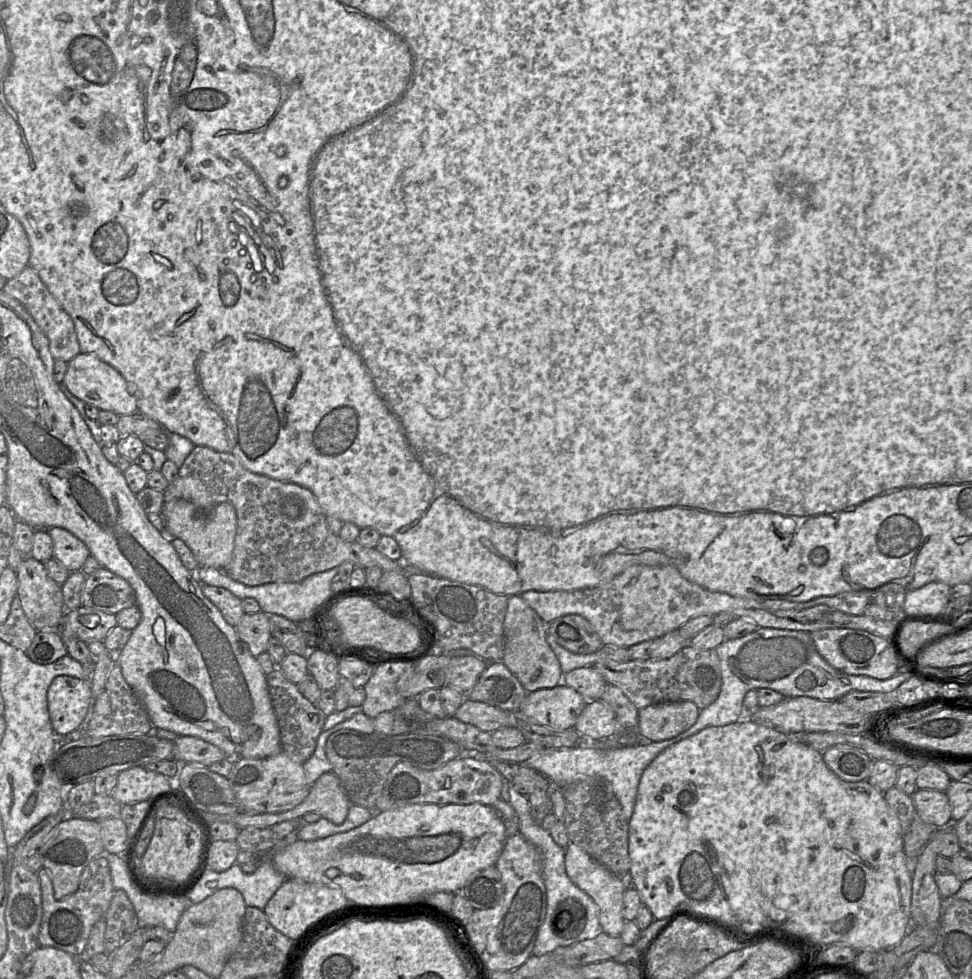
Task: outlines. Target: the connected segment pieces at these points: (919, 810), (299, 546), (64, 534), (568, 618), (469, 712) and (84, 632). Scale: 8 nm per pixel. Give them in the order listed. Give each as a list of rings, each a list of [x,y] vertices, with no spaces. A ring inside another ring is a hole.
[[[917,789],[912,795],[916,813],[926,823],[944,828],[952,823],[951,806],[945,792]]]
[[[194,446],[179,468],[176,480],[164,491],[165,502],[185,499],[202,513],[216,505],[229,502],[237,514],[237,529],[230,563],[223,571],[233,580],[248,586],[273,582],[300,582],[306,577],[338,567],[343,562],[352,562],[356,567],[377,566],[383,571],[402,571],[402,562],[385,557],[376,548],[367,548],[358,543],[345,542],[332,533],[327,526],[327,515],[318,504],[314,494],[307,488],[291,482],[282,482],[246,469],[232,454],[218,452],[206,446]]]
[[[53,527],[48,533],[53,540],[53,557],[70,573],[80,571],[91,555],[86,544],[64,528]]]
[[[569,614],[547,624],[547,633],[565,649],[576,654],[591,654],[603,646],[601,638],[593,626],[584,617]],[[567,624],[577,630],[577,639],[565,639],[558,633],[558,626]]]
[[[466,698],[453,717],[484,732],[492,733],[511,727],[508,712],[510,711]]]
[[[82,605],[77,609],[67,611],[62,621],[62,627],[69,628],[85,643],[103,641],[116,625],[118,624],[114,614]]]

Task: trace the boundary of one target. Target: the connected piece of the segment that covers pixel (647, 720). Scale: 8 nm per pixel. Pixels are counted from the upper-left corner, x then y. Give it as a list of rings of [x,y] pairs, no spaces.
[[[676,701],[639,709],[639,730],[644,741],[664,741],[691,728],[700,709],[692,701]]]

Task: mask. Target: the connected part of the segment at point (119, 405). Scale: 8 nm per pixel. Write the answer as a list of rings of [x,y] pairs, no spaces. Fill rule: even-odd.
[[[80,352],[70,360],[63,383],[75,397],[100,410],[111,411],[119,416],[138,412],[136,399],[129,392],[127,381],[121,373],[94,354]]]

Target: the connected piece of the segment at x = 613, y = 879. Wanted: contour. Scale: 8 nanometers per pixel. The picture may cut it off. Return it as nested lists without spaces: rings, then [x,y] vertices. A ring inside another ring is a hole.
[[[573,842],[565,848],[565,868],[574,884],[585,891],[597,904],[602,930],[610,936],[620,936],[626,922],[623,917],[623,894],[626,889],[621,876],[611,872]]]

